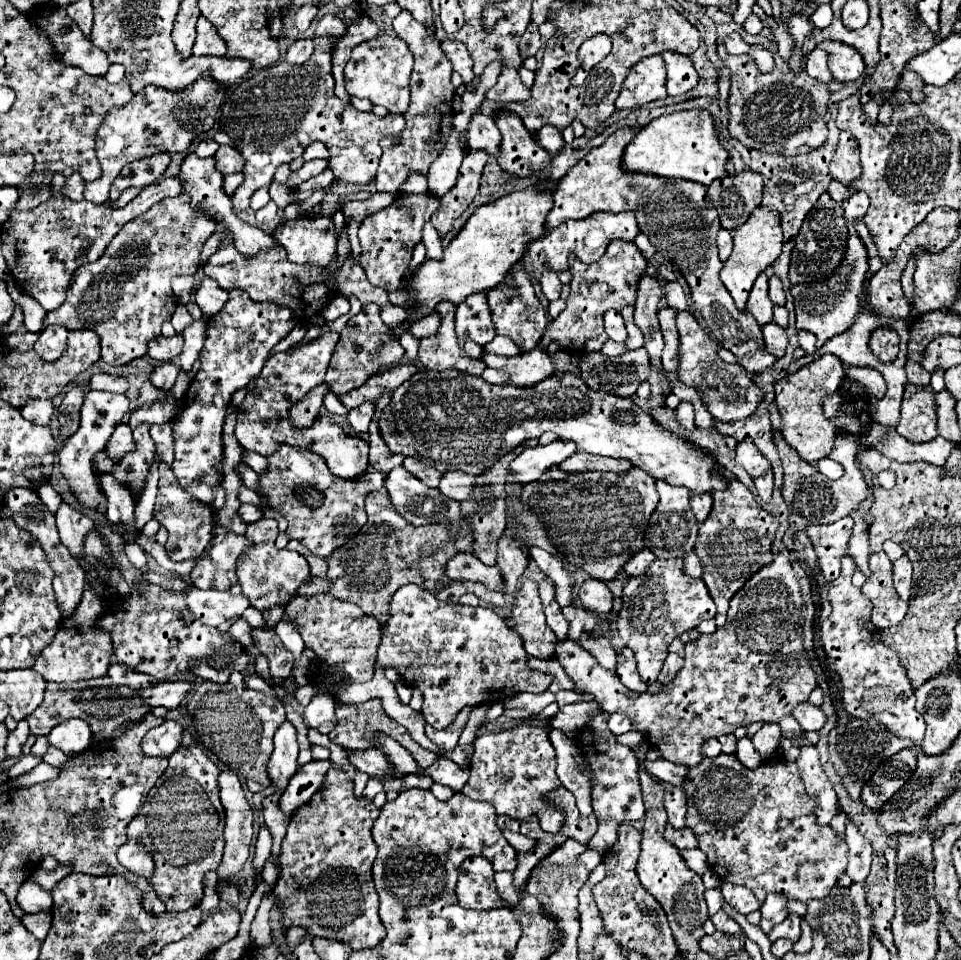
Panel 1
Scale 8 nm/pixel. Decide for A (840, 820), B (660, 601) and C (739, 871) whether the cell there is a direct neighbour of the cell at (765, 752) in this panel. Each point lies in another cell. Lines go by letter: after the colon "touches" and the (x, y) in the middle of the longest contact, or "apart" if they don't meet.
A: apart
B: apart
C: touches (772, 764)

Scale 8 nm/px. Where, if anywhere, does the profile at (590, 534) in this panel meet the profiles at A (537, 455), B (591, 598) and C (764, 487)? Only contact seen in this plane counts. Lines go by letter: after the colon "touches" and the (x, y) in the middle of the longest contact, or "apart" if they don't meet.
A: touches (541, 475)
B: touches (597, 578)
C: apart

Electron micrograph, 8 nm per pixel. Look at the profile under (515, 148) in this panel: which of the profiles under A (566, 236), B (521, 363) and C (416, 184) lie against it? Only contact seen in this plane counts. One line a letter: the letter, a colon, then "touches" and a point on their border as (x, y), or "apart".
A: apart
B: apart
C: apart

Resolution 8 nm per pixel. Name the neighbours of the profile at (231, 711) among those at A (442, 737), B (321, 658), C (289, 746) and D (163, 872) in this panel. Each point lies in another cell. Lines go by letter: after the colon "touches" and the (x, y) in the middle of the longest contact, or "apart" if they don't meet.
A: apart
B: apart
C: touches (272, 750)
D: touches (213, 761)

